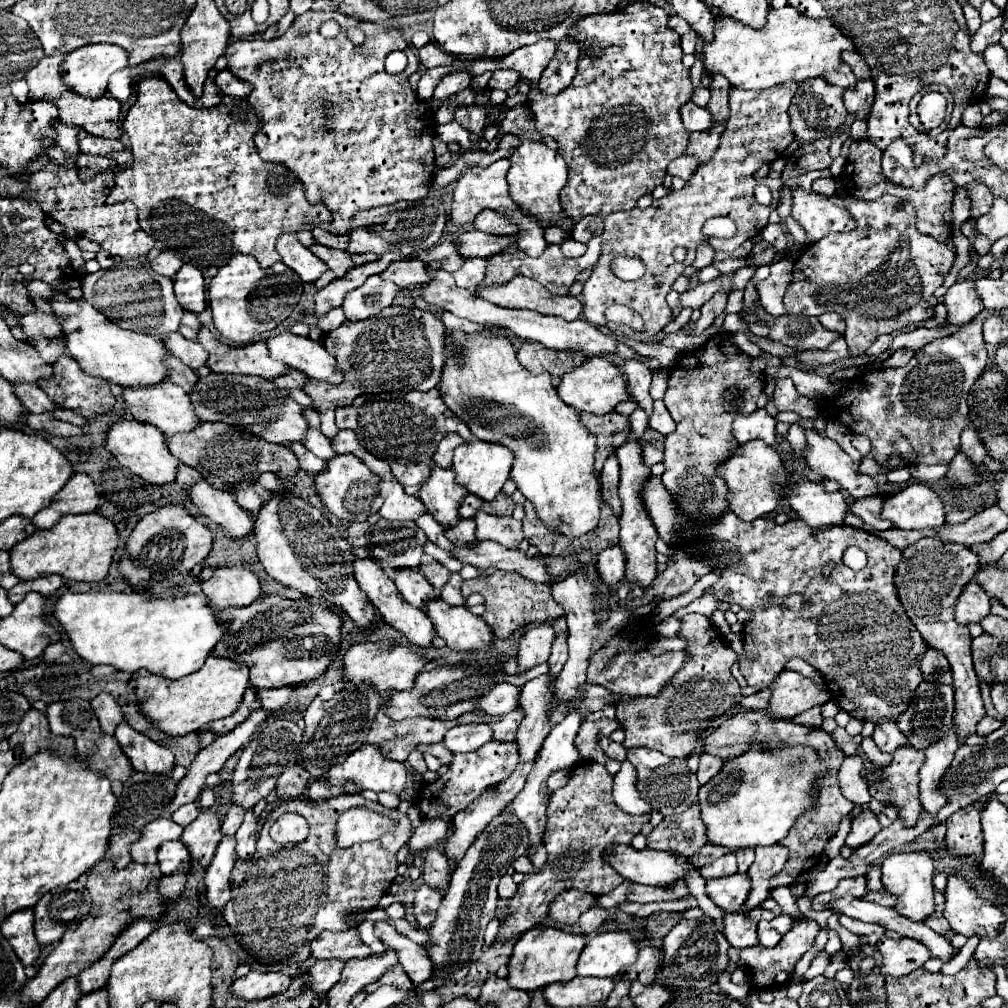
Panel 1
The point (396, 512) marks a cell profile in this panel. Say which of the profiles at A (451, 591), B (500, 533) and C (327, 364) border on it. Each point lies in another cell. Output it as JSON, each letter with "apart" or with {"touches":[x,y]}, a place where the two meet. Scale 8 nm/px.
{"A":"apart","B":"apart","C":"apart"}

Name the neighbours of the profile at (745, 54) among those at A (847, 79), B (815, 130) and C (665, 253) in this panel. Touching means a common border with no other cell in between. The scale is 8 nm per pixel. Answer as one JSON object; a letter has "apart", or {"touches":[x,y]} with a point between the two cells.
{"A":{"touches":[834,70]},"B":{"touches":[811,79]},"C":{"touches":[766,87]}}

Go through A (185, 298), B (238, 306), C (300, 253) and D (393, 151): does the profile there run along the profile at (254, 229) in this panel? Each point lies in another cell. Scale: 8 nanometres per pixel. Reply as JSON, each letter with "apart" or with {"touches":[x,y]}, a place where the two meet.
{"A":{"touches":[195,265]},"B":{"touches":[250,255]},"C":{"touches":[276,242]},"D":{"touches":[276,162]}}

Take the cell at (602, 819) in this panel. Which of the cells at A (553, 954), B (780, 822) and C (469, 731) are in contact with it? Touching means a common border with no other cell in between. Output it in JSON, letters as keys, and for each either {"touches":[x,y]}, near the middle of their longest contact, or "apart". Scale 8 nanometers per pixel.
{"A":{"touches":[530,929]},"B":"apart","C":"apart"}

